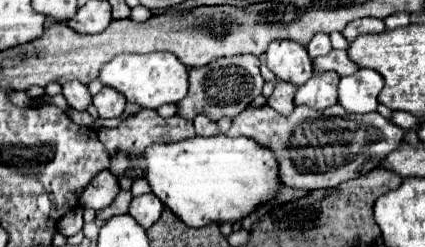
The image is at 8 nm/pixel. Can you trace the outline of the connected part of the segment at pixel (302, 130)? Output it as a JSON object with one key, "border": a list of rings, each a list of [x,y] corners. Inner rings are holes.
{"border":[[[269,105],[247,107],[243,113],[233,117],[233,123],[225,133],[219,131],[217,123],[209,121],[207,117],[197,117],[193,123],[197,135],[251,137],[257,143],[267,145],[279,161],[279,175],[283,185],[307,191],[337,187],[339,183],[349,181],[351,177],[363,175],[373,167],[379,167],[379,163],[399,147],[405,135],[405,129],[399,129],[377,111],[369,115],[351,115],[341,105],[333,105],[321,111],[299,105],[289,117],[279,115]]]}

